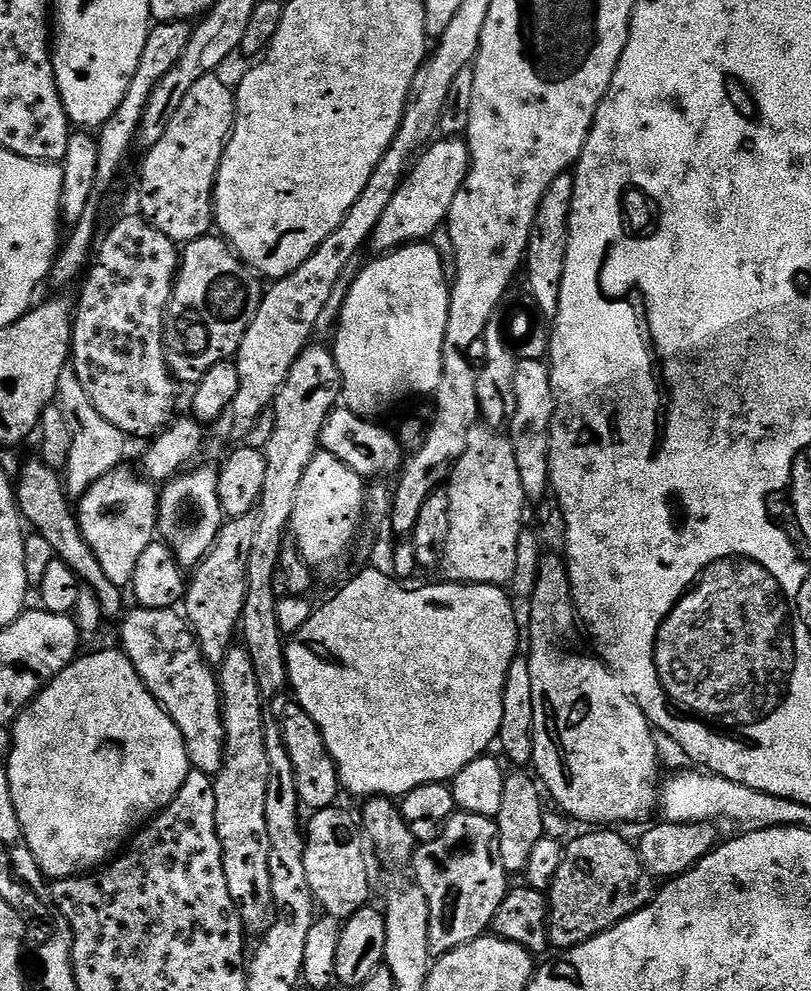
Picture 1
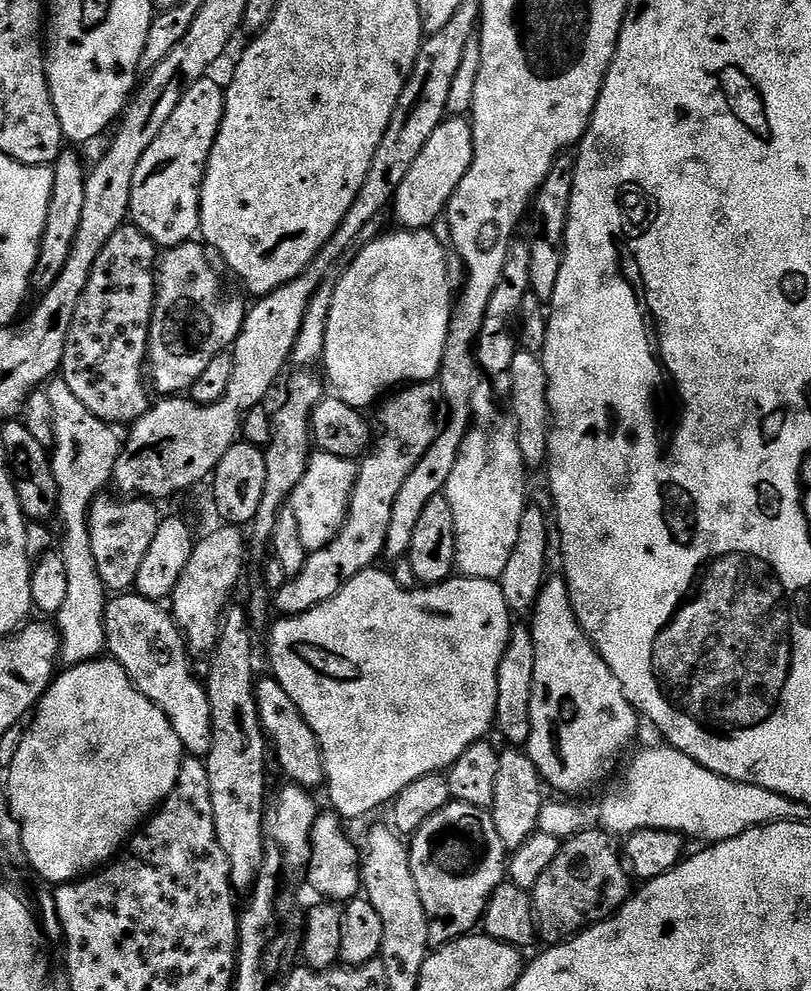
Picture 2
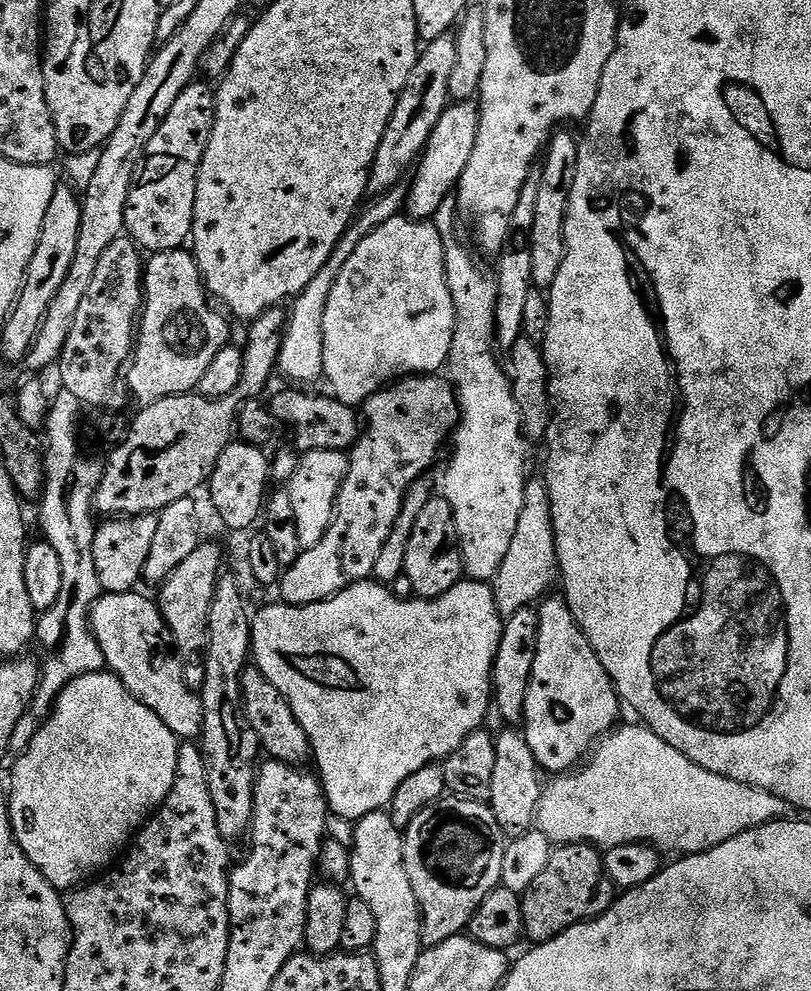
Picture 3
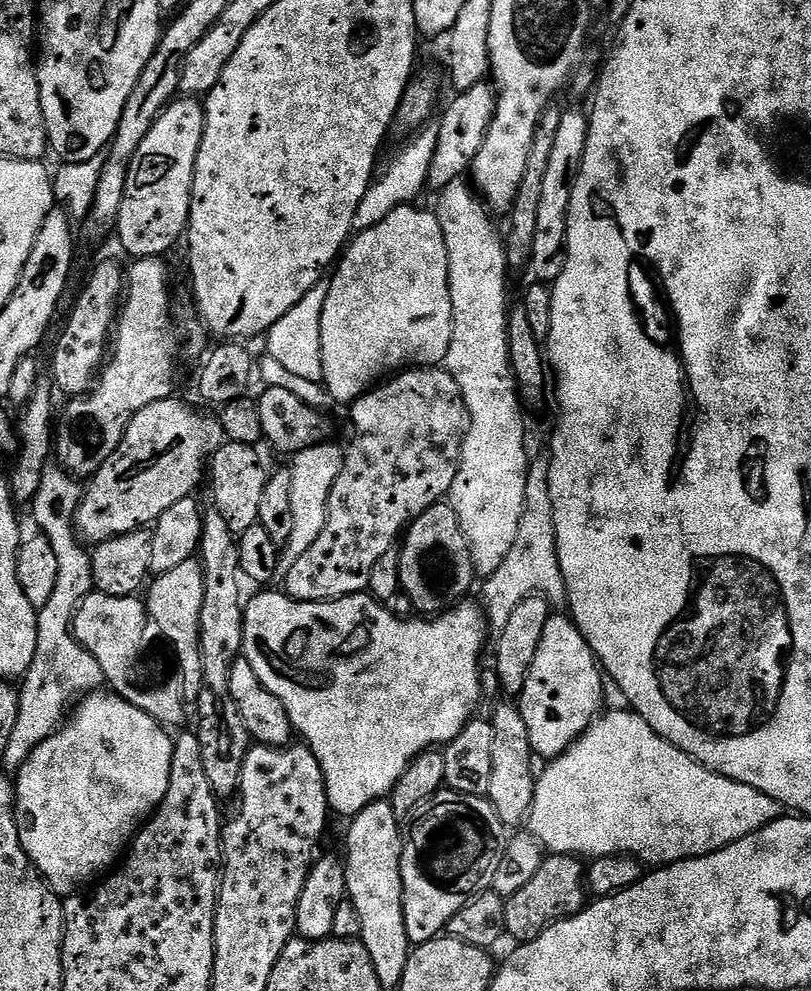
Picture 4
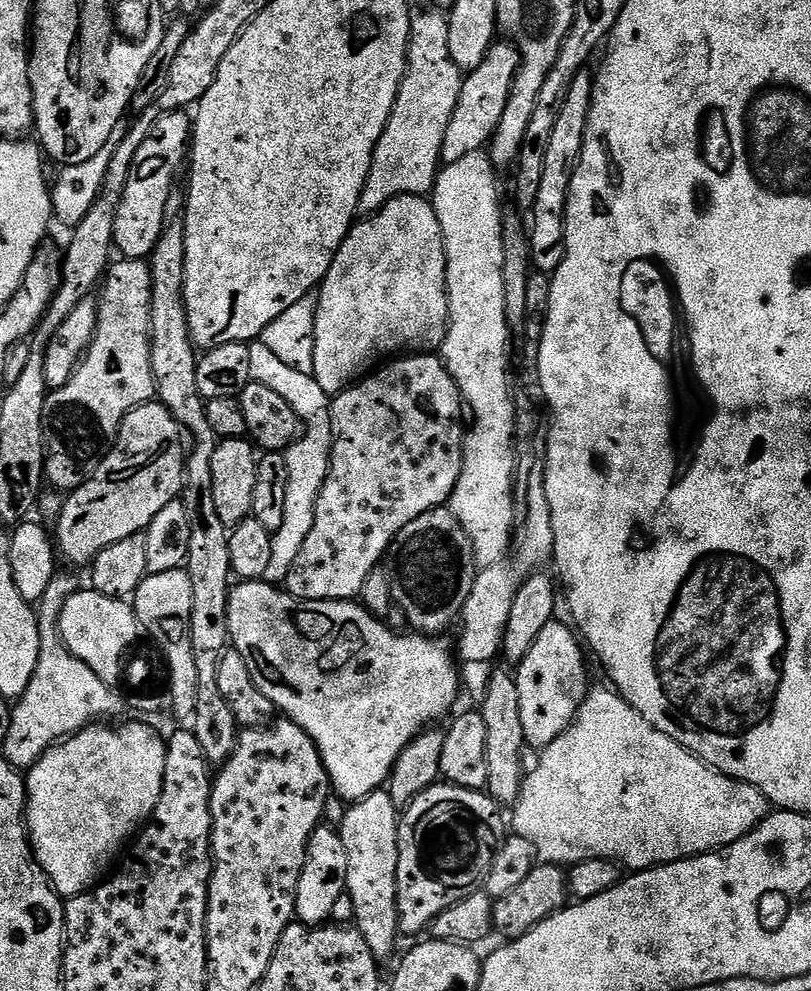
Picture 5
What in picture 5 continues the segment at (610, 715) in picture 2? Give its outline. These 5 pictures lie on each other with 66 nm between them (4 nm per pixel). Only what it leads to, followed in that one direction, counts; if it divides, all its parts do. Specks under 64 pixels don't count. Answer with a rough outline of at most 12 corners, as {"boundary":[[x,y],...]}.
{"boundary":[[553,622],[515,669],[525,745],[543,750],[590,691],[581,643]]}

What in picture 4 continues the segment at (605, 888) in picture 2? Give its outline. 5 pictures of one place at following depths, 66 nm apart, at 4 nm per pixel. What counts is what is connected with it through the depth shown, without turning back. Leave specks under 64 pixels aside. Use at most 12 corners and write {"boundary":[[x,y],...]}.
{"boundary":[[549,855],[504,901],[516,942],[586,906],[586,868]]}

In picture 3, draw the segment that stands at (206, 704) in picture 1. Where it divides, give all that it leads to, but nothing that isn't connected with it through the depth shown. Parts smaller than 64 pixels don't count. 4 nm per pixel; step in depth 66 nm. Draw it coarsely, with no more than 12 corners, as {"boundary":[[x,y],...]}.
{"boundary":[[104,592],[90,627],[113,672],[177,738],[204,731],[159,603]]}

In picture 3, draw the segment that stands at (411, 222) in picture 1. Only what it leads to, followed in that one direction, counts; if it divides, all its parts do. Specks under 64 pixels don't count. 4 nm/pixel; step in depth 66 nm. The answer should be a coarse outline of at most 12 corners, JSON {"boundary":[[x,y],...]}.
{"boundary":[[475,99],[449,103],[411,173],[406,212],[431,221],[478,142]]}

